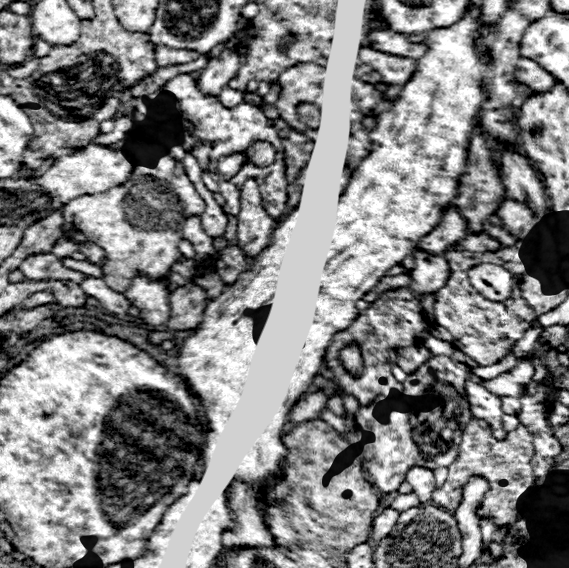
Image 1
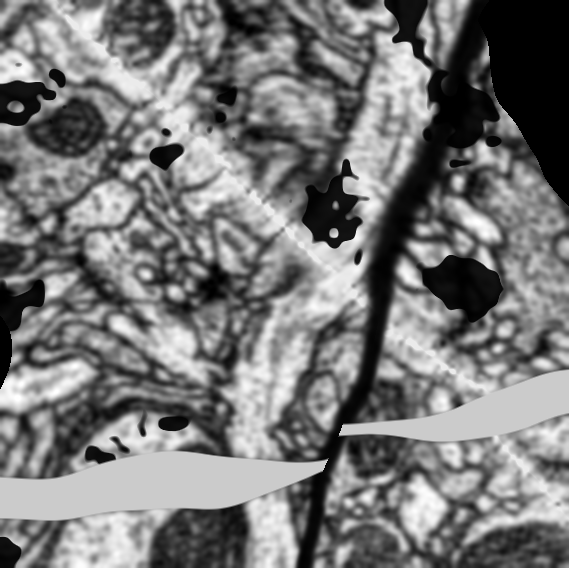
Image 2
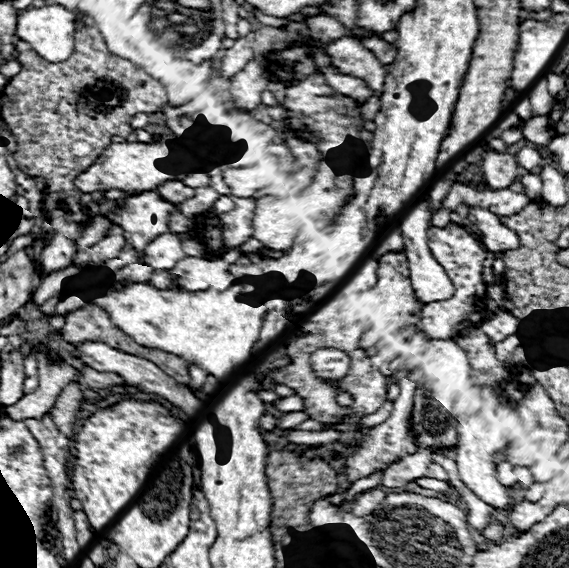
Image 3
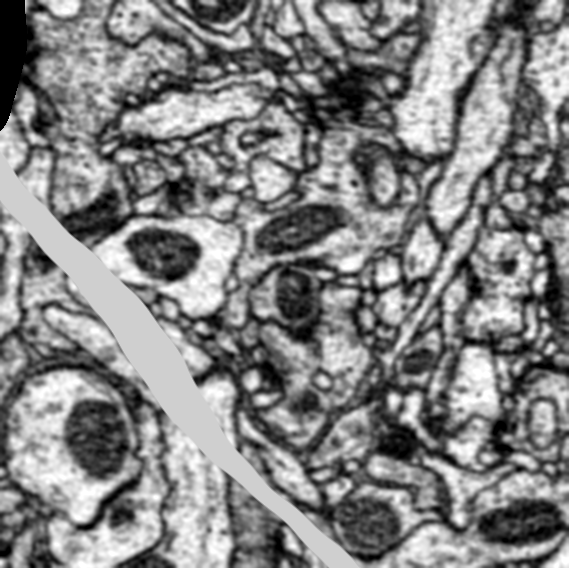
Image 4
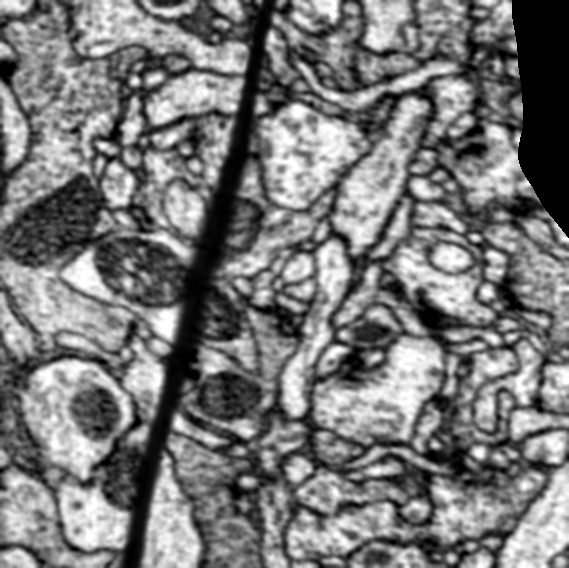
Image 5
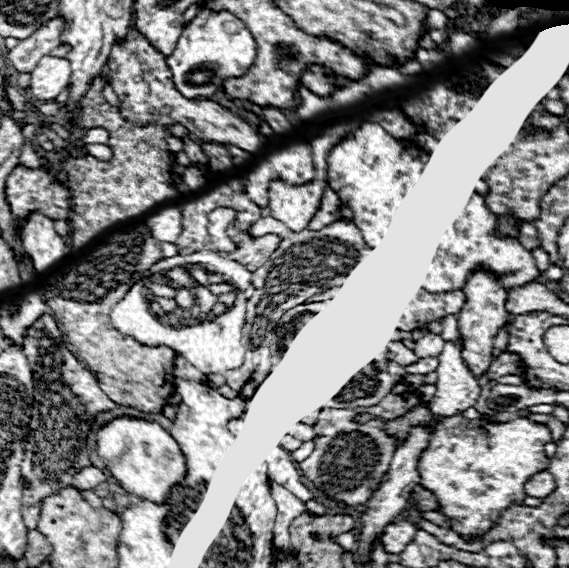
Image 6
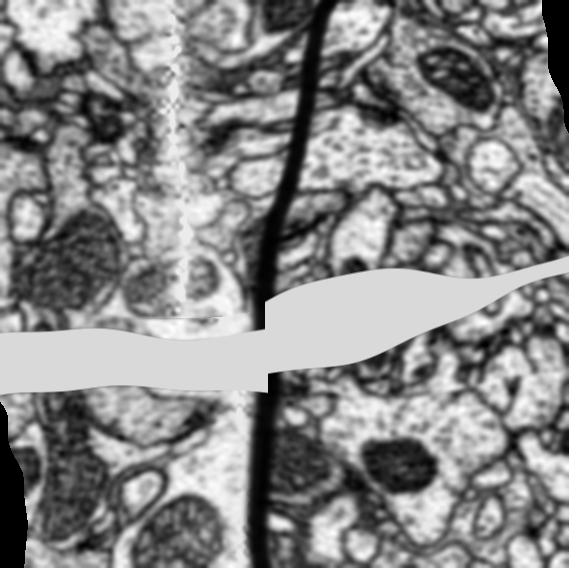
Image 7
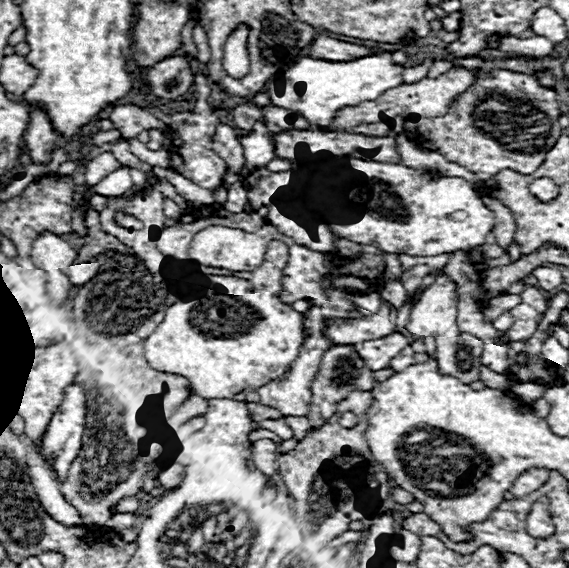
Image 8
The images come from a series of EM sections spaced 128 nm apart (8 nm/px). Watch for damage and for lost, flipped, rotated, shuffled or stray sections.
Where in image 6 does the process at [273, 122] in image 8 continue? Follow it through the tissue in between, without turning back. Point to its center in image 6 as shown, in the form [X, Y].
[278, 122]

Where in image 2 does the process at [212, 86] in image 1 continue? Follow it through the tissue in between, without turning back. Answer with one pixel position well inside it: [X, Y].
[184, 78]

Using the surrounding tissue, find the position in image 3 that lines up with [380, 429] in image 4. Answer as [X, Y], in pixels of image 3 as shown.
[412, 447]

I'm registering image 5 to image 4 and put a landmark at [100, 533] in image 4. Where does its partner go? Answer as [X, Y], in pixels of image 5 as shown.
[113, 513]

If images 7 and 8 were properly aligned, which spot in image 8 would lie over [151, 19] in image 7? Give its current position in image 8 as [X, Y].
[169, 25]

